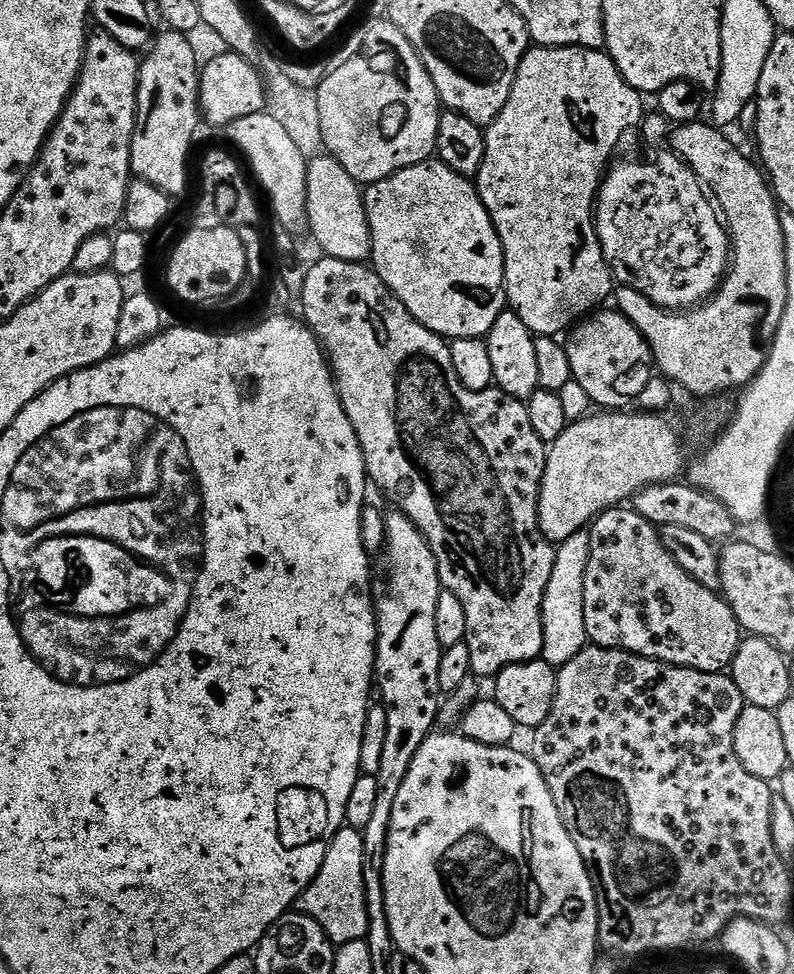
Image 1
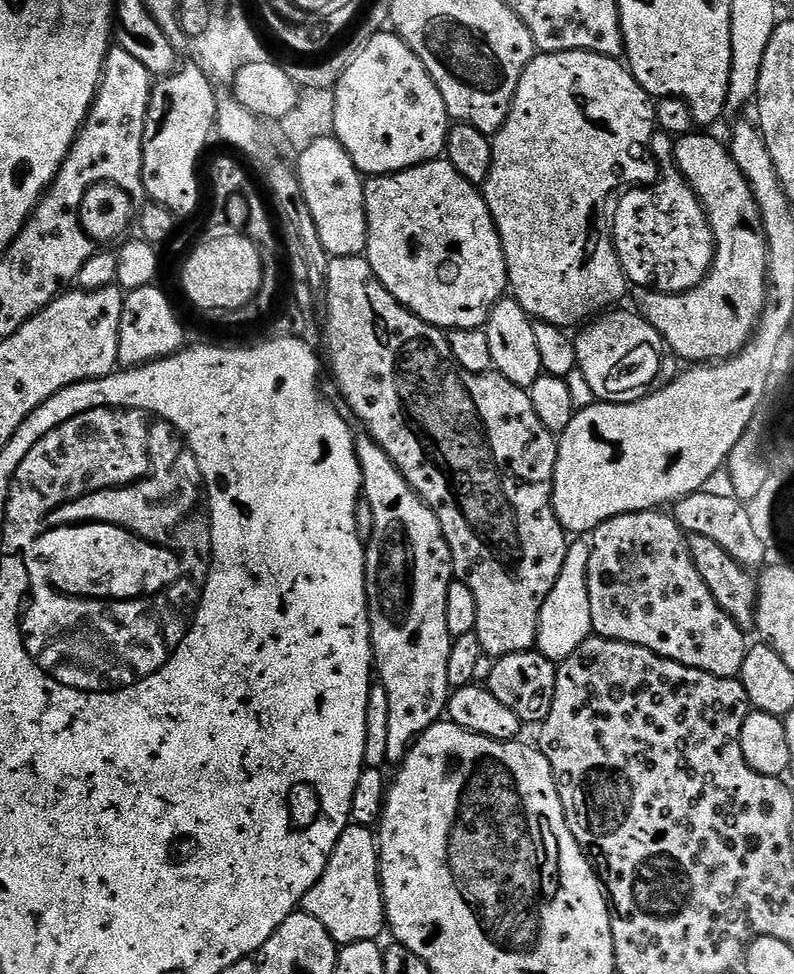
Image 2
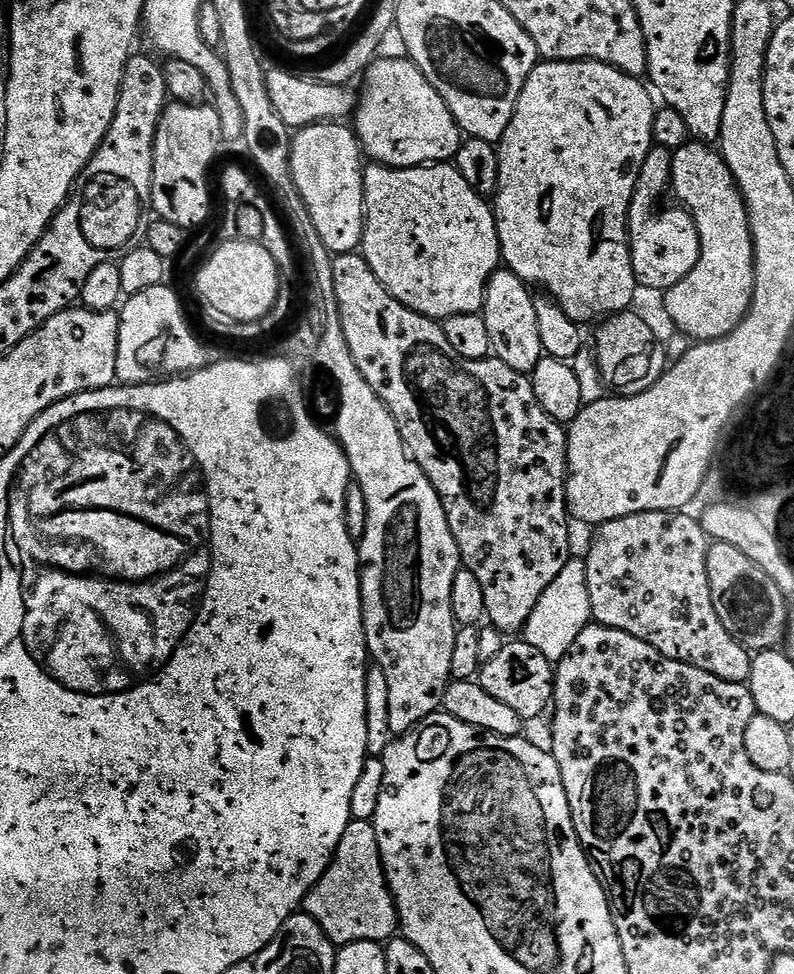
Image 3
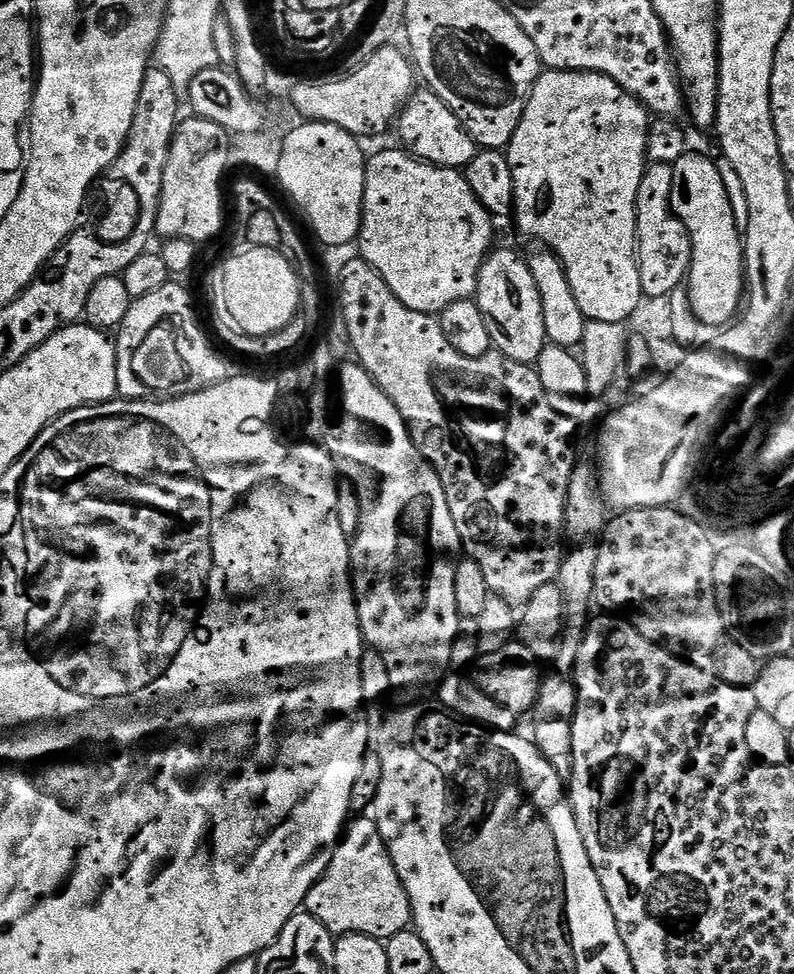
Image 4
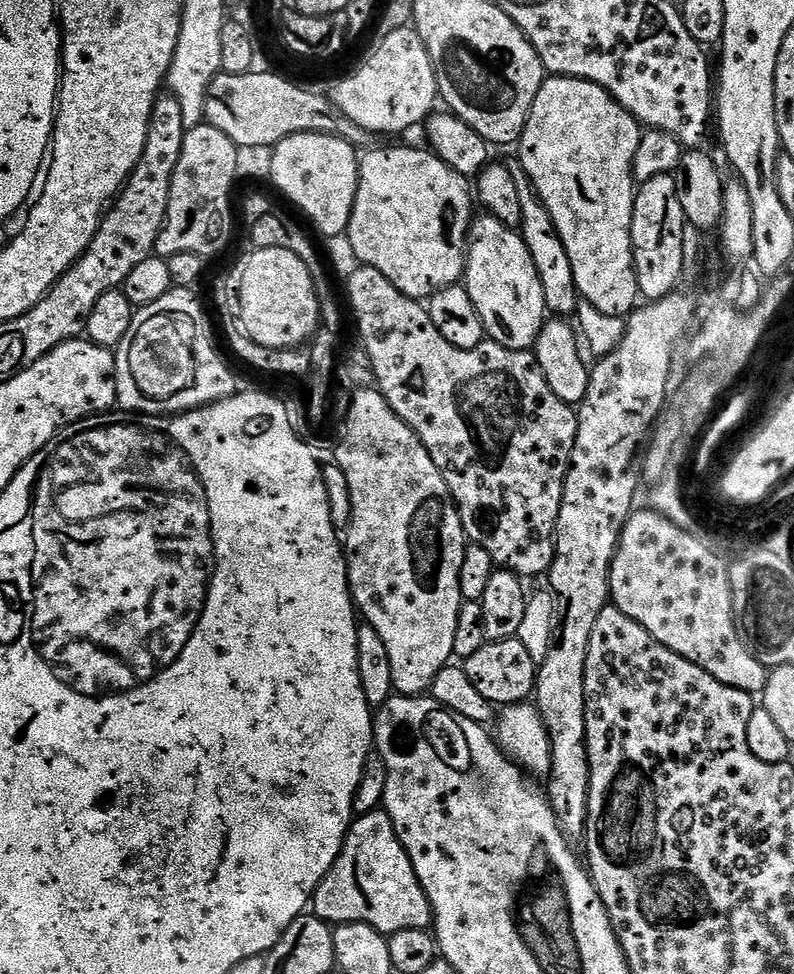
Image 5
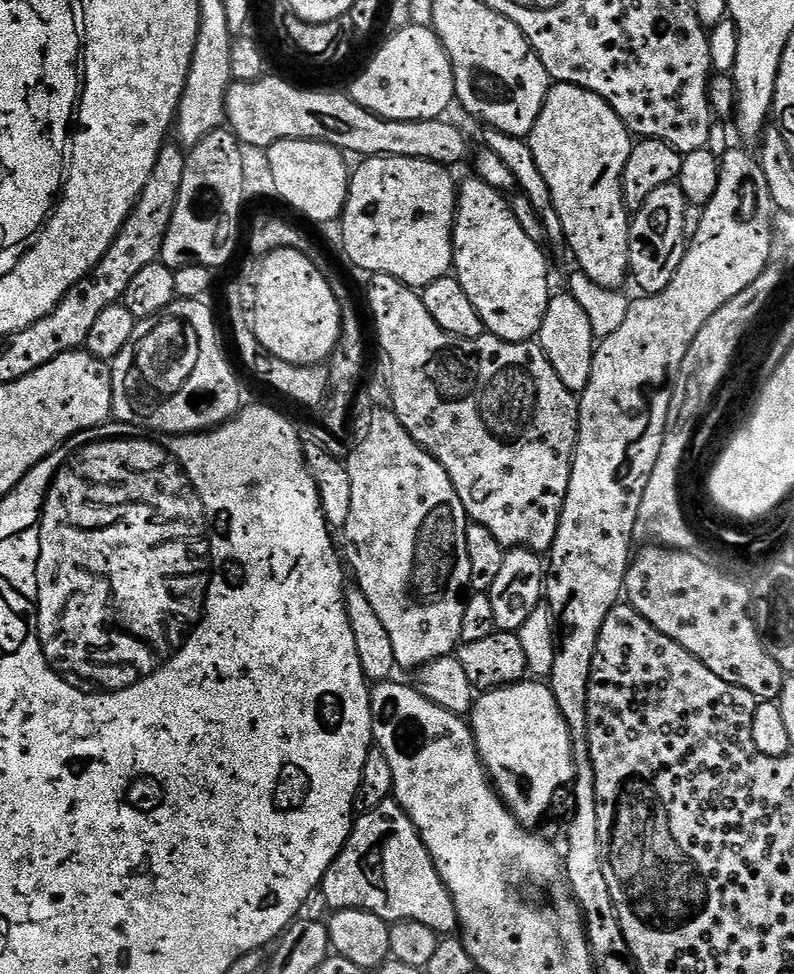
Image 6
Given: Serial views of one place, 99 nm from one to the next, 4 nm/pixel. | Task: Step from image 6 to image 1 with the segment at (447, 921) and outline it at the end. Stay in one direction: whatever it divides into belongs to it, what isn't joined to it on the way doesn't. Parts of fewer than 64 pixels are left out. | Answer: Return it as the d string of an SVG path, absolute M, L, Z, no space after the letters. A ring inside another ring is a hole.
M347 826L339 828L326 850L326 858L318 874L308 883L307 890L299 898L299 911L314 918L314 922L322 926L333 945L358 942L368 935L365 866L366 846L363 832Z

